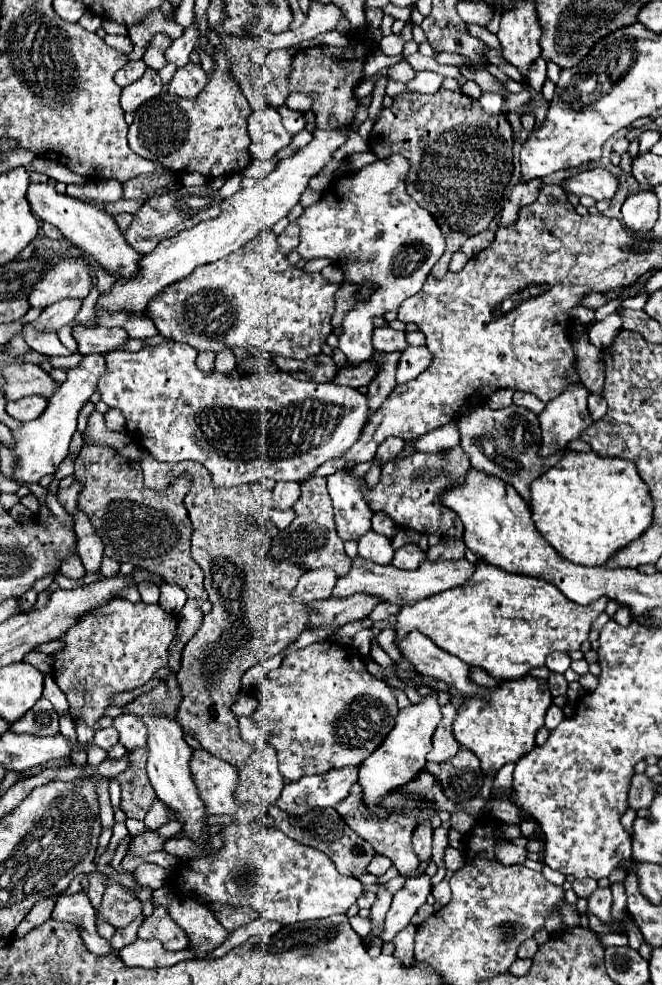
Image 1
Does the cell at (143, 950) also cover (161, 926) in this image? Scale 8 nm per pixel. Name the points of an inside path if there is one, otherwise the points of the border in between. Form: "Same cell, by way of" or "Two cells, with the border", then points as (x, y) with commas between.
Two cells, with the border (139, 938), (143, 940), (158, 939), (164, 946), (164, 949), (168, 951), (181, 951), (189, 946)

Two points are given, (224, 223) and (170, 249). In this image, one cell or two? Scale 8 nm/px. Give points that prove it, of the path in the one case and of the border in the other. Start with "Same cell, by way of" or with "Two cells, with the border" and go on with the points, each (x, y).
Same cell, by way of (198, 245)

